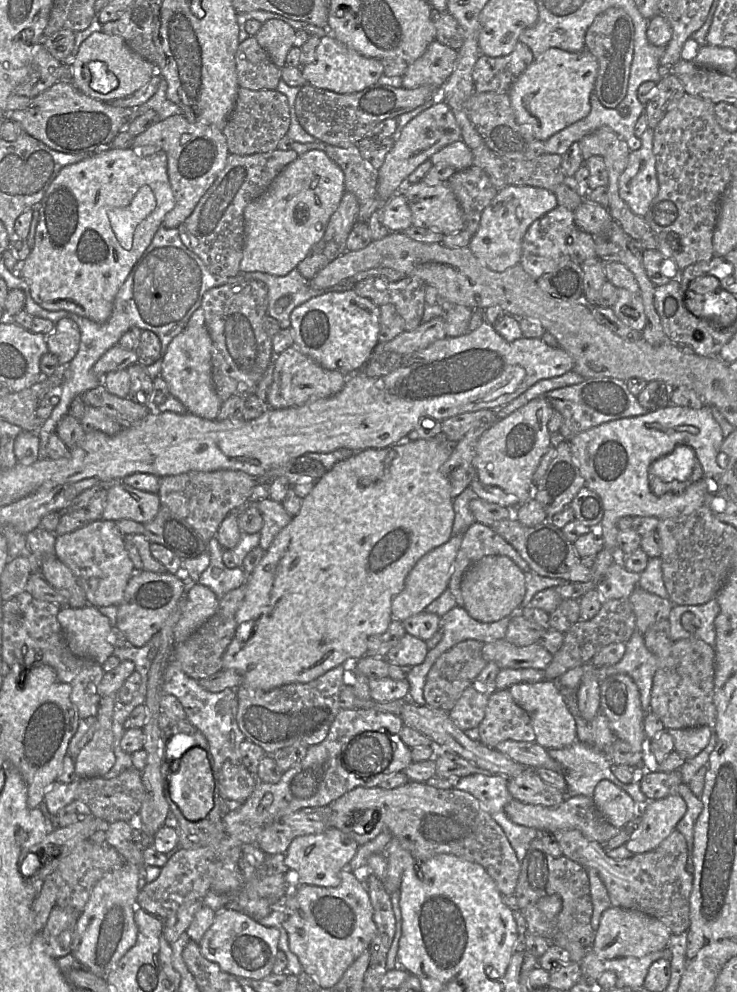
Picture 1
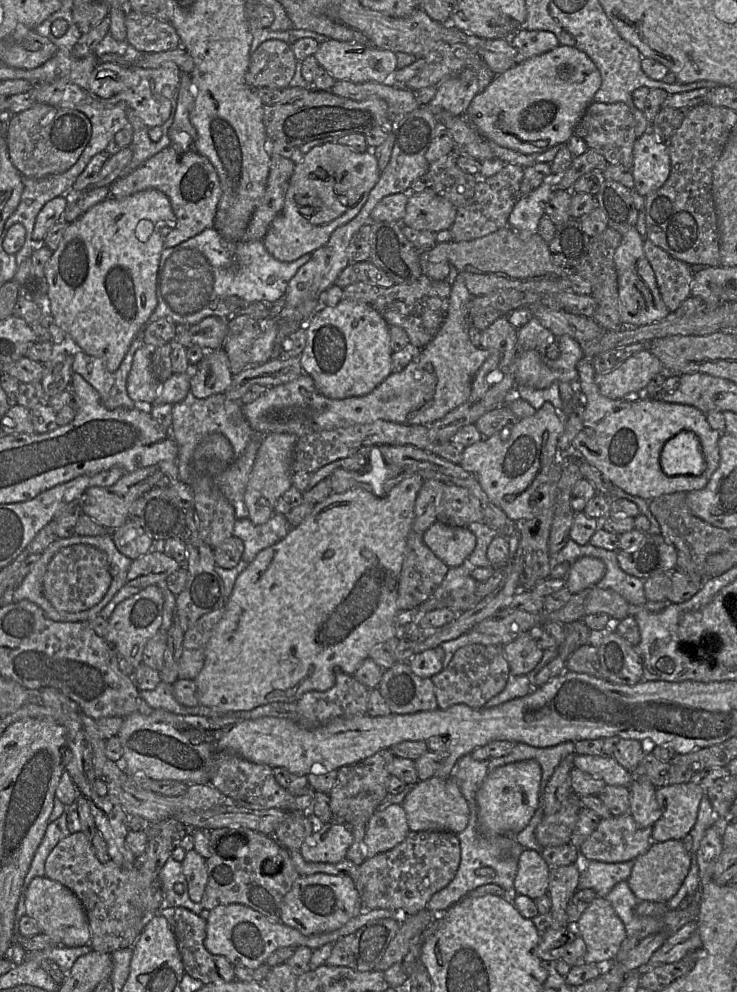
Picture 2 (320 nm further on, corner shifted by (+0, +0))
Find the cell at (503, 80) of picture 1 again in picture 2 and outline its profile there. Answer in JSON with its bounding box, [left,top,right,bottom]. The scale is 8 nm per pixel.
[509,28,560,64]

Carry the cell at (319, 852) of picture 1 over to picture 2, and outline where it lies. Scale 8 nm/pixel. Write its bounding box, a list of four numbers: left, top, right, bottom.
[299,822,353,863]

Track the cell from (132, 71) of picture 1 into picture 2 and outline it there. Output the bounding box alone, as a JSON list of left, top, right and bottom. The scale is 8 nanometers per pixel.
[88,62,139,98]

